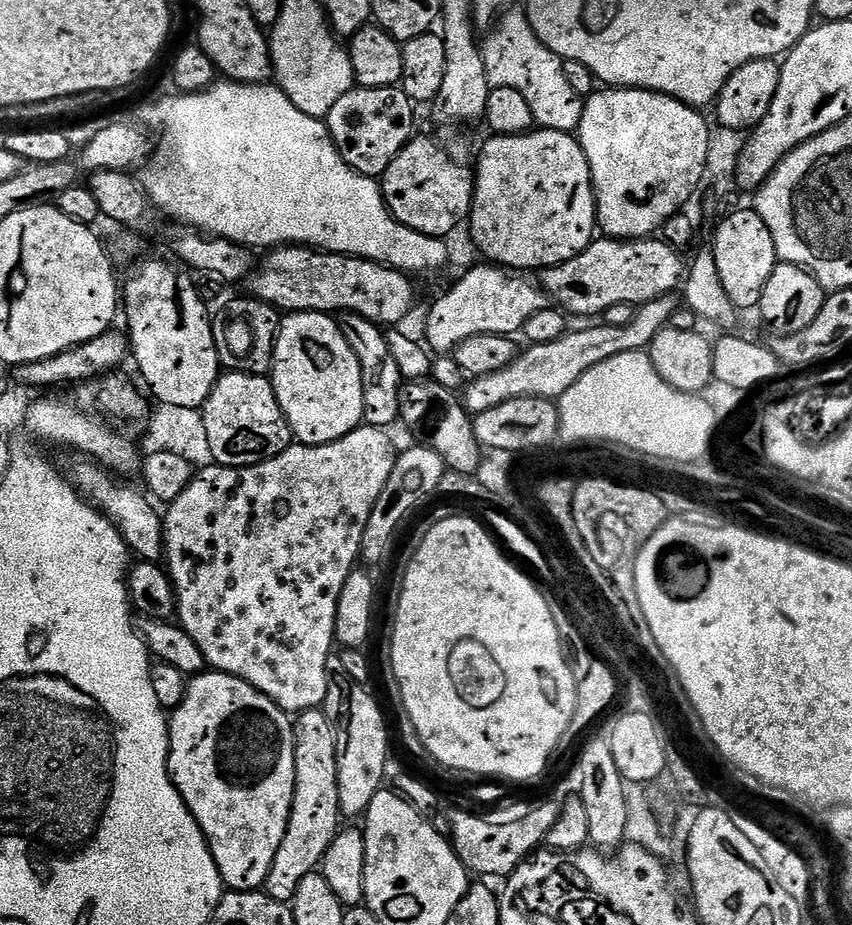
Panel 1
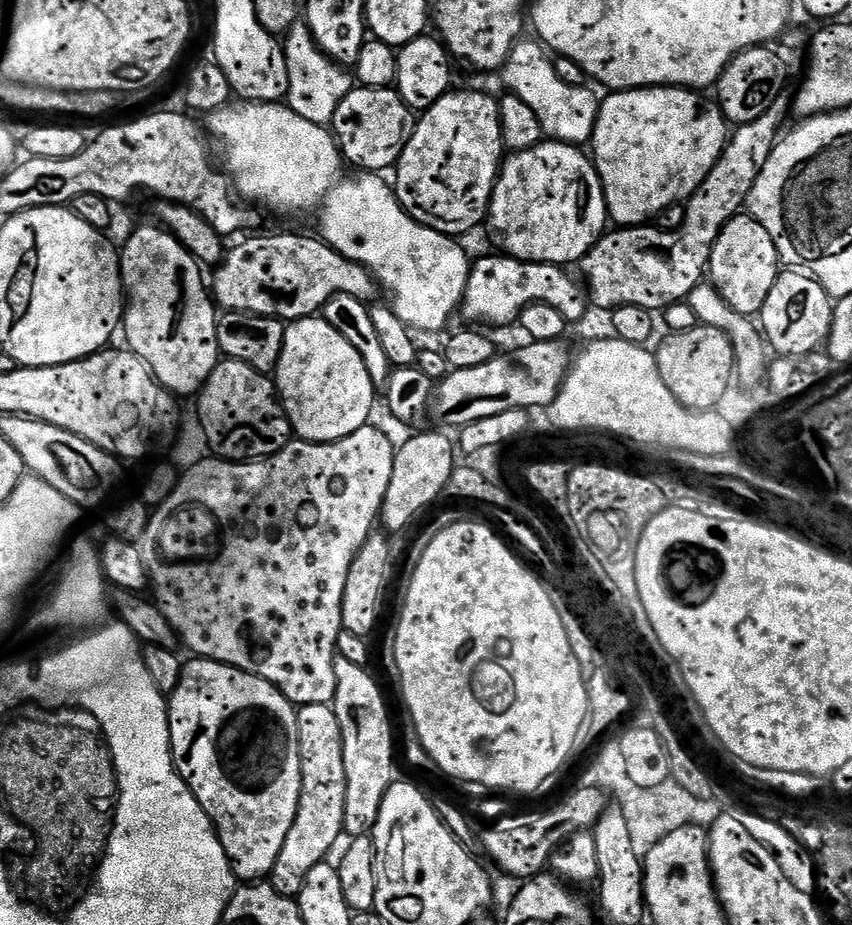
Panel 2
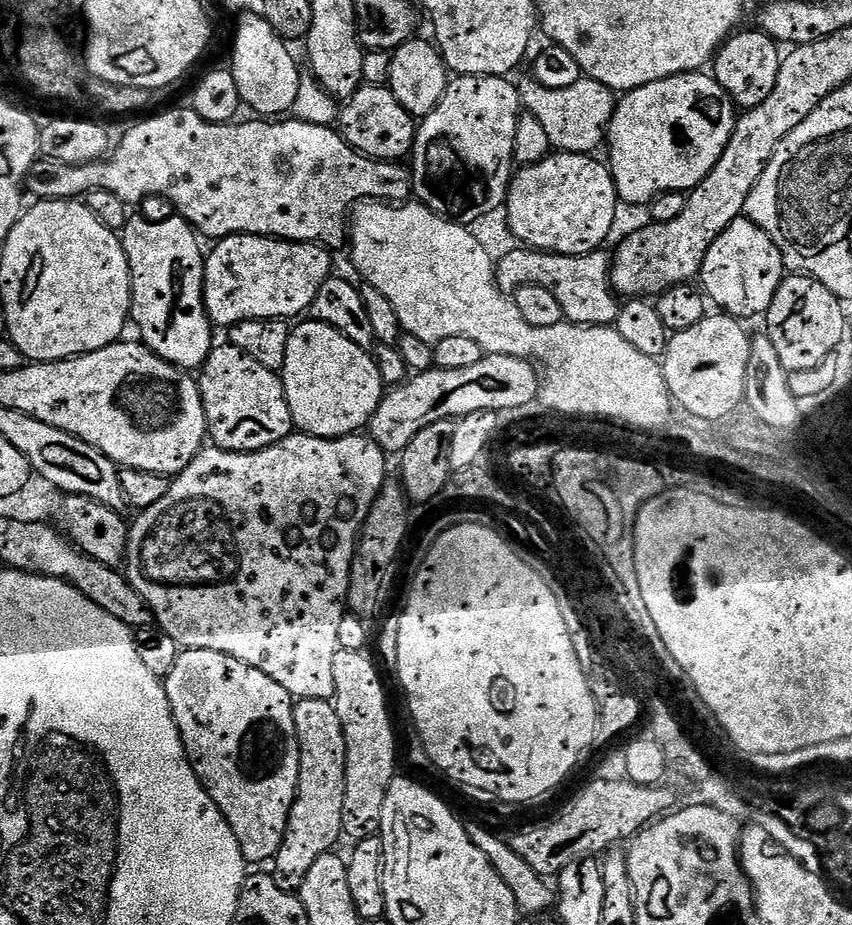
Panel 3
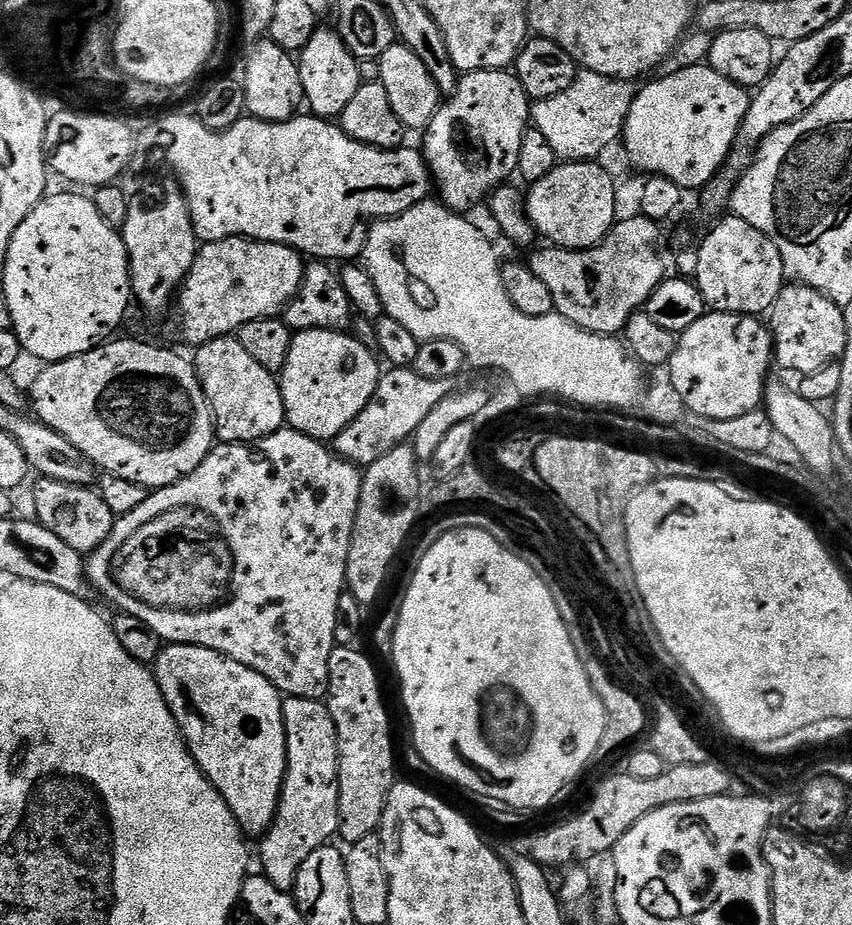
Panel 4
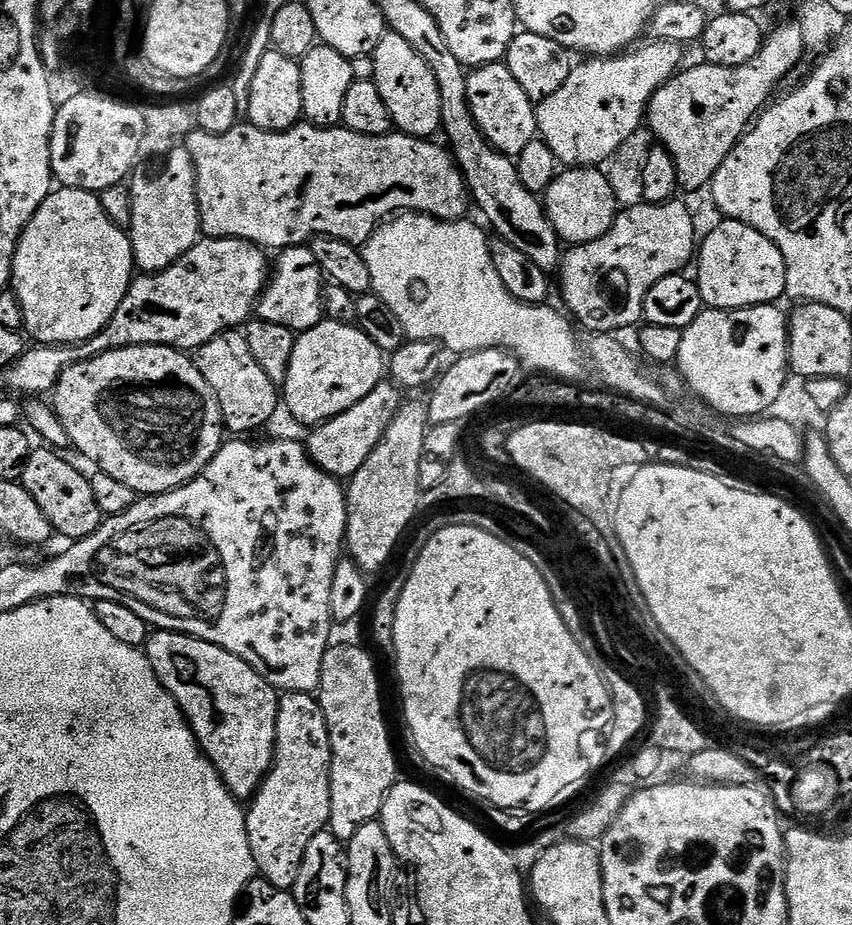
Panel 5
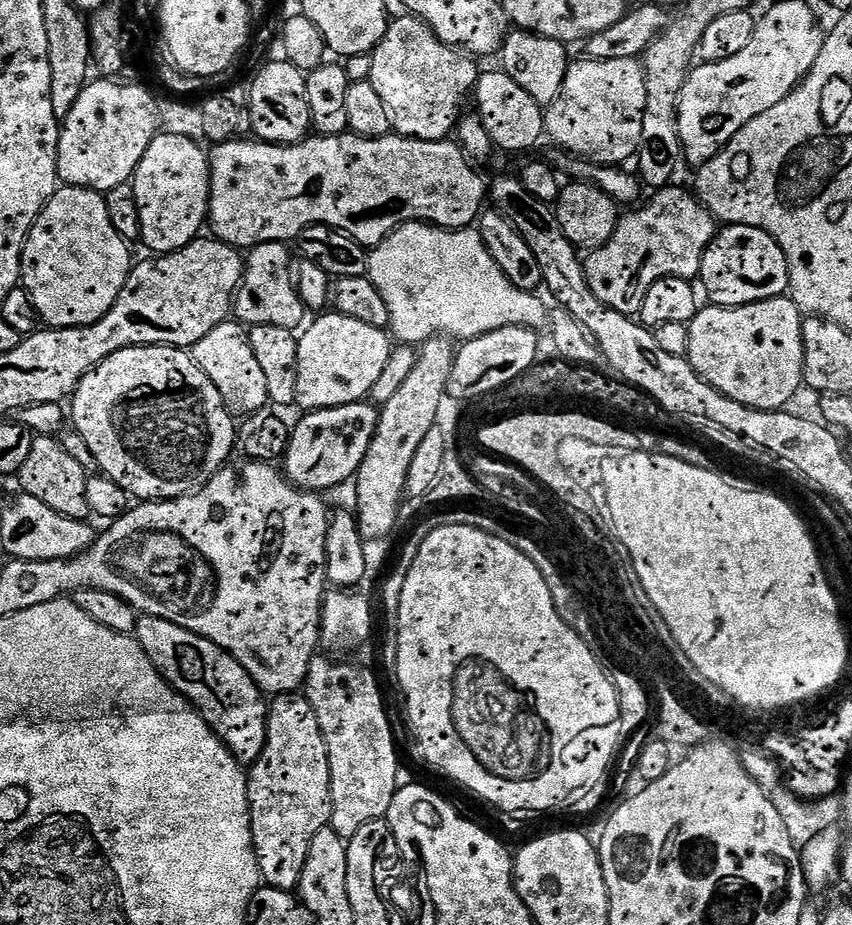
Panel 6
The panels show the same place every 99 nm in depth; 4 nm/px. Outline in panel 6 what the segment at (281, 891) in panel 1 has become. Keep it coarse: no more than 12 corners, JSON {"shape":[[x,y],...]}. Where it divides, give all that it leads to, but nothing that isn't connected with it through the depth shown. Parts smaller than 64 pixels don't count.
{"shape":[[280,694],[248,772],[261,881],[299,889],[329,827],[328,738]]}

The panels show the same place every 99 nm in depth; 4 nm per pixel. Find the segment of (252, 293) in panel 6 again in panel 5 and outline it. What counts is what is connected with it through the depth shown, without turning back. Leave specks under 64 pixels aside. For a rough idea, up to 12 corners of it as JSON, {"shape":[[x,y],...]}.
{"shape":[[307,247],[279,256],[255,315],[299,334],[326,319]]}

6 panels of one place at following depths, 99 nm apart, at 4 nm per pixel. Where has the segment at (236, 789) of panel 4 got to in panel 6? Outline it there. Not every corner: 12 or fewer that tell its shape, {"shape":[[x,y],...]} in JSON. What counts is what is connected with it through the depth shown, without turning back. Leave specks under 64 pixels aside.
{"shape":[[141,615],[134,638],[232,751],[255,764],[270,704],[214,642]]}

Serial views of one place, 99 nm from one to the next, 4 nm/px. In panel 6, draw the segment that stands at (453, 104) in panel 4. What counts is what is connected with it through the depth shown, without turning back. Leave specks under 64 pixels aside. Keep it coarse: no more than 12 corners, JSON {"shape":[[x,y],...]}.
{"shape":[[485,71],[478,115],[497,149],[524,152],[545,113],[514,78]]}

